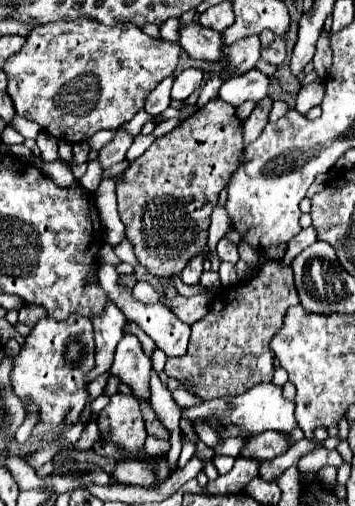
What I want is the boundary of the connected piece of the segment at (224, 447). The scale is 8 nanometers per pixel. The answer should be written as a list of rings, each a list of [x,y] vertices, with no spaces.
[[[227,438],[227,440],[221,440],[221,444],[215,448],[217,454],[229,454],[233,458],[237,458],[237,454],[241,452],[241,448],[245,448],[245,438]]]

